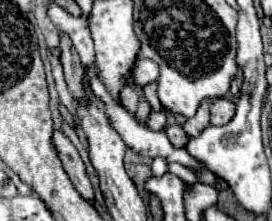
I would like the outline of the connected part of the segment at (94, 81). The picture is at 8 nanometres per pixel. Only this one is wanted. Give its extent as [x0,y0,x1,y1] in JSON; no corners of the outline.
[88,76,206,172]

